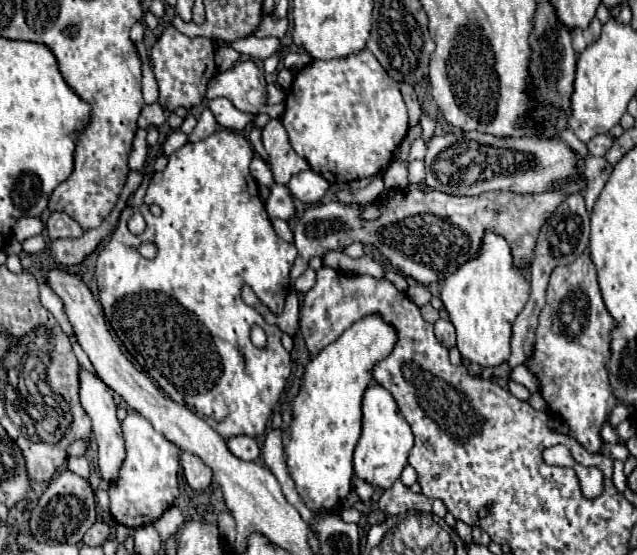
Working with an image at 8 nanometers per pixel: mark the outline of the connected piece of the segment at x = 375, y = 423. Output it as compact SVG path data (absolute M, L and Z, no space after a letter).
M371 383L363 393L363 431L355 447L355 475L375 487L389 489L407 465L411 447L413 433L405 417L399 413L395 399L391 397L391 393L387 393L387 389L377 383Z

